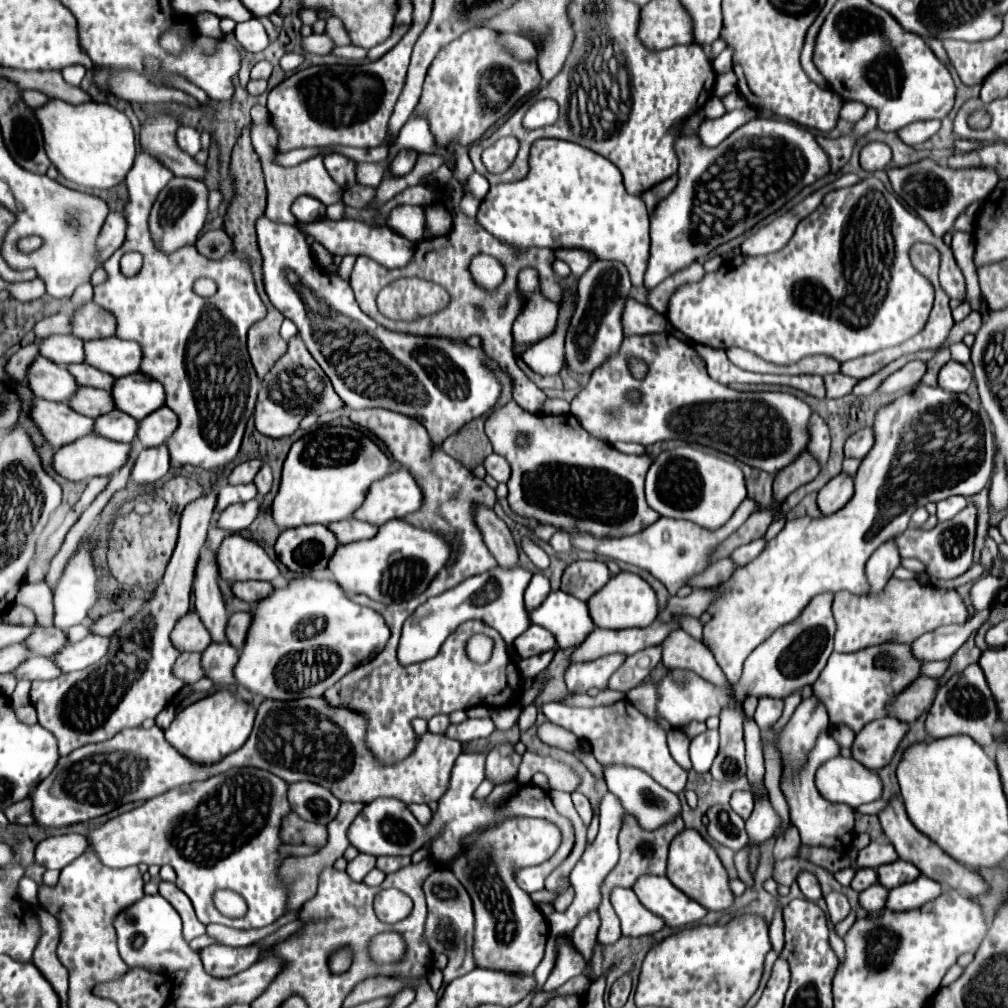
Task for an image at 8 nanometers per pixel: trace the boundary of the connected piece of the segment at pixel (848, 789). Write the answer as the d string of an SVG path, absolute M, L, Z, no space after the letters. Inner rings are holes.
M844 756L826 760L816 770L816 786L826 800L848 804L852 808L874 802L882 794L882 782L878 774L864 768L854 758Z

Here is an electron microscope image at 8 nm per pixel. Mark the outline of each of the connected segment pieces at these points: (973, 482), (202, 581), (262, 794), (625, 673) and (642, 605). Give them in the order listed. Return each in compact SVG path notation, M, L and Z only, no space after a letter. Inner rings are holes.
M920 384L912 392L902 394L894 402L878 408L872 430L874 446L860 462L860 468L854 476L856 492L852 500L842 510L826 518L788 520L780 534L764 546L764 554L756 556L746 566L736 568L734 574L720 584L722 588L728 588L728 592L724 592L720 600L712 600L712 608L708 610L712 620L704 626L704 643L730 682L736 682L740 678L748 654L774 630L796 620L812 596L828 590L848 590L852 594L870 592L868 580L864 576L864 566L870 554L882 542L894 538L896 534L904 532L904 528L908 528L910 516L918 508L918 492L920 506L926 506L934 500L940 502L954 494L962 494L968 498L978 494L992 474L996 452L992 428L986 422L986 416L980 414L980 404L974 402L968 394L952 394L938 386L930 388Z
M216 562L202 566L198 564L196 570L196 582L194 582L194 596L196 596L196 612L204 626L208 626L208 632L214 642L226 640L226 624L228 624L228 612L224 608L218 584L218 566Z
M232 768L200 784L186 784L184 788L172 788L156 798L150 798L142 806L108 820L104 826L88 834L90 848L98 854L102 864L108 868L126 868L142 862L148 866L170 864L178 874L176 884L190 896L196 916L202 924L216 922L236 930L264 928L276 922L284 914L284 904L286 904L286 888L282 880L278 880L276 876L278 864L286 858L284 854L278 854L278 846L282 846L278 836L280 820L290 812L286 792L288 792L288 784L278 776L274 776L272 772L266 772L260 768ZM220 888L228 888L244 896L248 904L246 916L234 920L234 918L222 916L214 908L212 894L214 890L220 890Z
M660 646L644 648L636 654L628 656L624 660L624 664L610 676L608 688L618 690L622 694L628 694L632 688L636 688L640 682L644 682L650 676L650 672L660 662L660 658L662 658Z
M620 572L608 580L600 592L596 592L588 602L590 616L596 626L600 628L640 628L650 626L658 616L658 600L654 590L646 580L642 580L638 574L632 572Z

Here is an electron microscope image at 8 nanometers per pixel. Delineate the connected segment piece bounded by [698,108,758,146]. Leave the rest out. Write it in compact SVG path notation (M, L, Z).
M742 108L742 110L730 110L722 118L714 118L713 120L704 118L699 127L698 135L706 146L718 146L736 128L740 128L744 122L748 122L750 118L756 118L756 116L758 116L756 110Z

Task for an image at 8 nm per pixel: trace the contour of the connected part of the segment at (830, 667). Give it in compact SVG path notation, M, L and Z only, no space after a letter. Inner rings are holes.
M908 644L870 646L854 654L832 652L826 668L820 672L820 678L812 686L812 692L820 702L826 704L832 724L844 722L854 732L858 732L864 724L888 716L886 704L920 676L920 668L922 662L912 656Z

